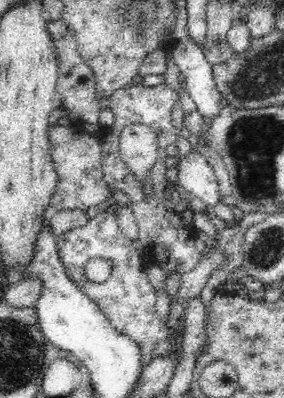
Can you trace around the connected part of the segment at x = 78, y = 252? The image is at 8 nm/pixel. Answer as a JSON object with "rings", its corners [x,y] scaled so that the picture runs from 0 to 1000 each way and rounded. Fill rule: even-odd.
{"rings":[[[380,530],[352,533],[317,548],[299,568],[229,583],[204,598],[204,628],[243,701],[377,794],[415,837],[465,849],[489,867],[496,915],[518,922],[521,910],[549,894],[546,869],[595,849],[595,822],[553,791],[549,759],[560,736],[518,696],[489,618],[440,598],[412,565],[408,540]],[[342,648],[363,648],[394,666],[384,704],[356,714],[317,709],[299,691],[299,668]]]}

